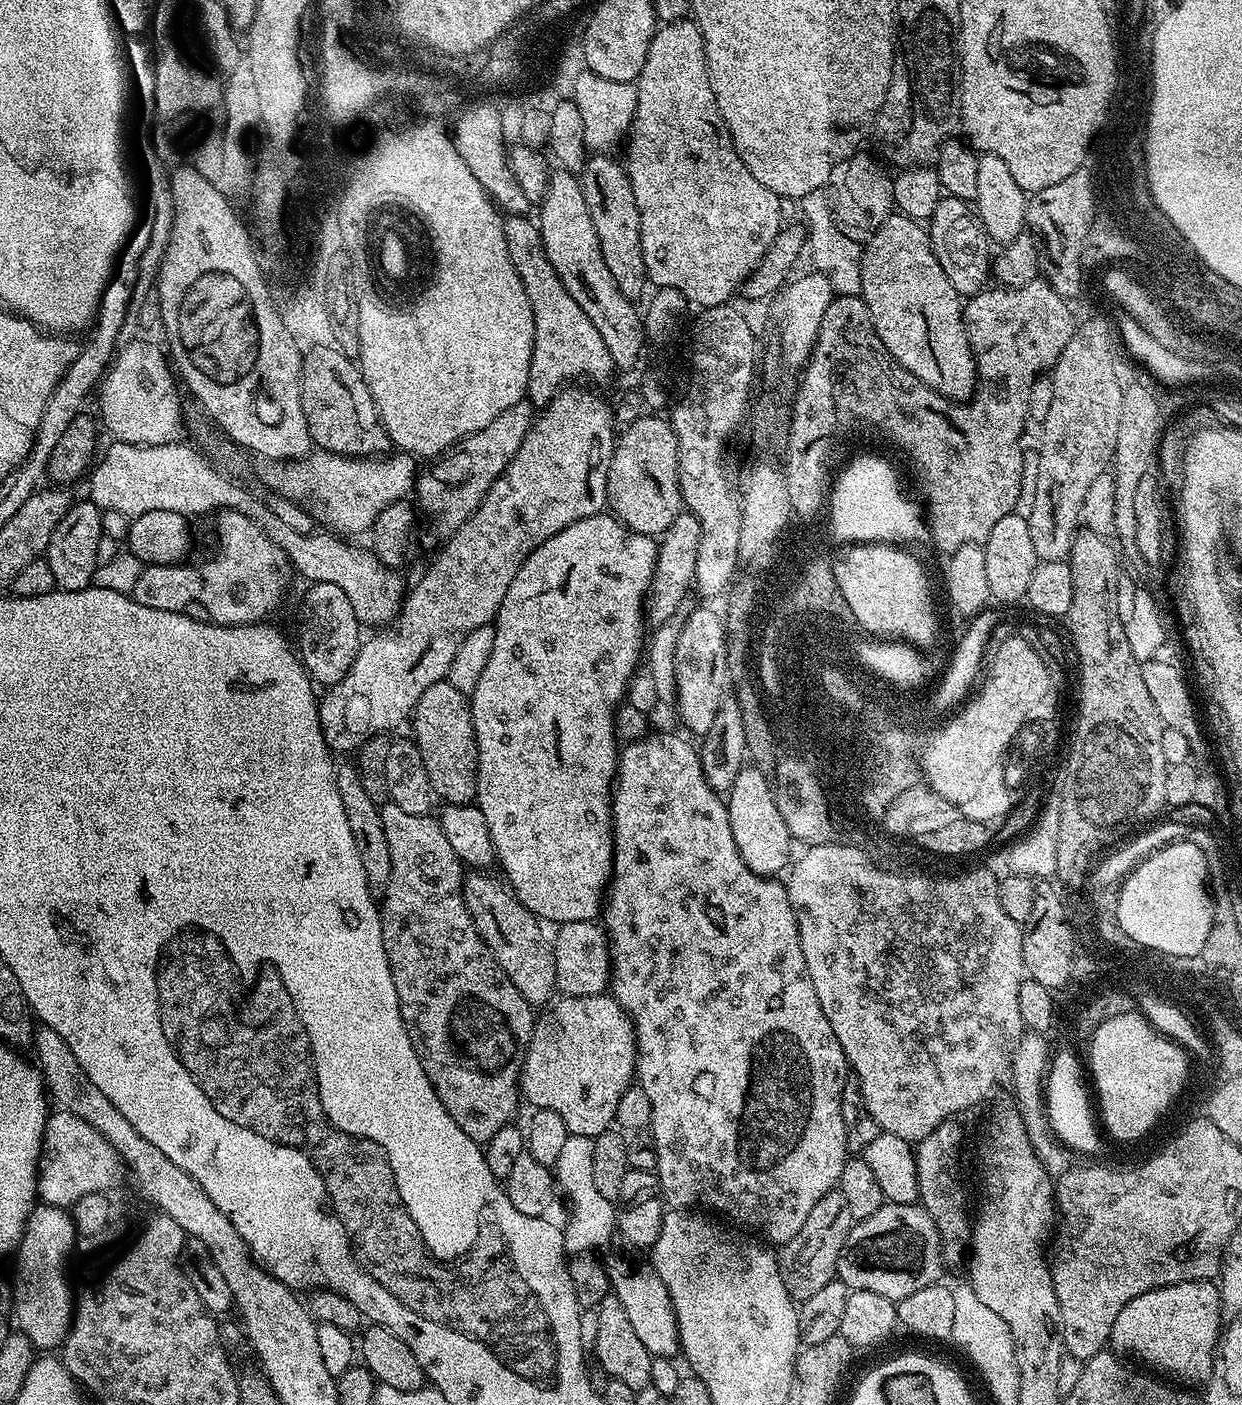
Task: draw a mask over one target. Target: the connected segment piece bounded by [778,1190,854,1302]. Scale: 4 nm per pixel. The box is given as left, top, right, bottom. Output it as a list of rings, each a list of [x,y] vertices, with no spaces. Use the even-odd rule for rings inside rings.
[[[838,1190],[827,1192],[820,1199],[818,1206],[810,1210],[810,1218],[790,1242],[786,1242],[778,1252],[780,1261],[780,1273],[786,1290],[792,1295],[792,1299],[802,1302],[811,1298],[826,1282],[837,1279],[840,1267],[840,1252],[844,1249],[846,1238],[853,1226],[850,1206],[846,1198]]]

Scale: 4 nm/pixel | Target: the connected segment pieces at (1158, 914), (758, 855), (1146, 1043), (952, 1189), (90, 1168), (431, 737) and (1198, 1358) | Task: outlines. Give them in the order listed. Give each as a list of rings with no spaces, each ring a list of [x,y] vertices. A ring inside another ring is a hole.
[[[1187,838],[1158,849],[1129,873],[1117,902],[1118,922],[1126,934],[1137,936],[1142,943],[1150,945],[1150,950],[1160,950],[1163,953],[1186,952],[1193,956],[1198,952],[1199,944],[1204,943],[1204,932],[1208,932],[1212,925],[1213,899],[1210,895],[1207,860],[1203,850]]]
[[[742,769],[738,778],[734,778],[734,786],[726,793],[726,803],[730,830],[734,830],[734,842],[738,846],[738,854],[742,854],[742,862],[746,862],[754,874],[769,878],[778,874],[776,872],[784,866],[786,868],[793,855],[794,839],[778,812],[770,786],[760,779],[759,772],[745,772]]]
[[[1136,1010],[1102,1022],[1091,1033],[1090,1040],[1090,1076],[1092,1080],[1096,1079],[1094,1092],[1097,1097],[1100,1095],[1098,1112],[1107,1135],[1140,1136],[1140,1132],[1144,1132],[1144,1128],[1156,1120],[1156,1112],[1160,1112],[1160,1108],[1172,1100],[1172,1092],[1180,1088],[1188,1060],[1181,1057],[1178,1049],[1172,1048],[1170,1041],[1160,1040],[1160,1032]]]
[[[955,1119],[943,1120],[926,1138],[915,1145],[918,1166],[919,1205],[934,1218],[938,1226],[940,1244],[944,1248],[944,1259],[949,1265],[963,1265],[972,1243],[973,1217],[968,1216],[968,1196],[960,1181],[960,1147],[964,1144],[964,1132]]]
[[[63,1110],[51,1113],[44,1127],[40,1163],[36,1170],[36,1195],[49,1208],[71,1209],[86,1194],[107,1193],[126,1176],[120,1155],[82,1118]]]
[[[451,681],[435,683],[416,703],[411,724],[412,739],[420,752],[433,795],[447,804],[471,803],[477,786],[477,740],[467,695],[457,690]]]
[[[1195,1280],[1155,1288],[1122,1306],[1118,1318],[1114,1318],[1110,1348],[1121,1358],[1133,1356],[1137,1365],[1145,1364],[1140,1366],[1161,1377],[1169,1376],[1164,1378],[1177,1385],[1204,1386],[1212,1379],[1216,1366],[1223,1316],[1224,1304],[1215,1283]]]

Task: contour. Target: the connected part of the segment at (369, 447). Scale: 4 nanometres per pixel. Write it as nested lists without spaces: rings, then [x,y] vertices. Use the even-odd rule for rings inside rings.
[[[334,346],[303,353],[300,375],[302,414],[313,445],[339,456],[379,456],[387,453],[390,441],[374,398],[360,373],[357,361],[346,358]]]

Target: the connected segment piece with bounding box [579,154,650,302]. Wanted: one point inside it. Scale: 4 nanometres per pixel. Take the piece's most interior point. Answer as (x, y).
(609, 197)

